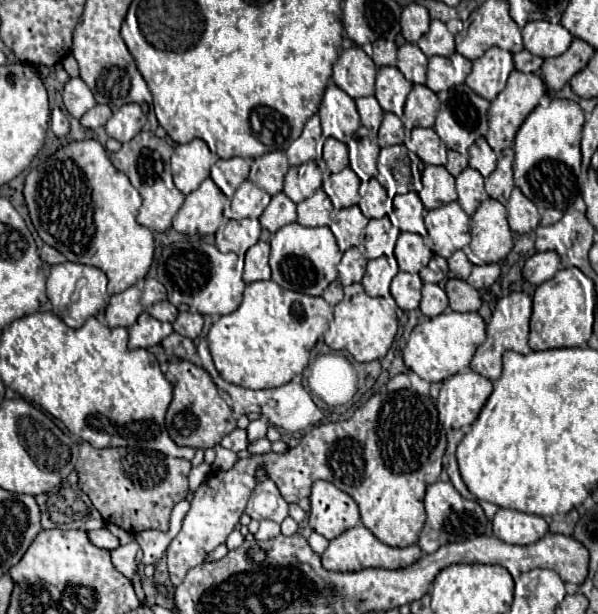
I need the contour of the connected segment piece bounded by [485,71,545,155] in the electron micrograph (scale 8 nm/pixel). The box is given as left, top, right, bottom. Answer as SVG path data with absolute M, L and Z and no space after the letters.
M513 71L509 75L507 87L491 101L491 109L489 109L489 131L485 135L487 143L491 145L491 149L499 155L505 147L513 145L515 133L521 127L521 123L525 121L525 117L539 105L541 97L545 95L545 85L543 79L537 73L521 73L521 71Z

